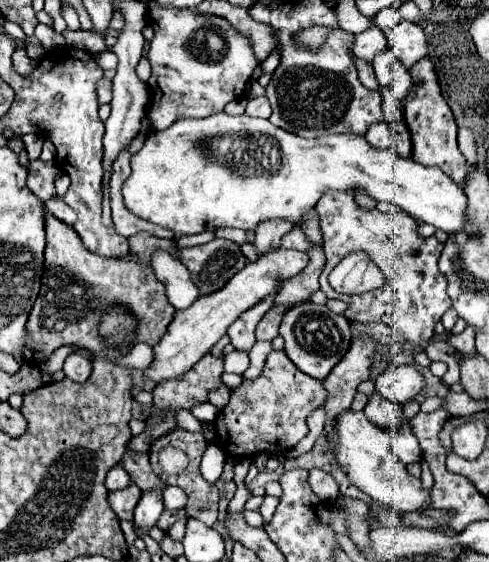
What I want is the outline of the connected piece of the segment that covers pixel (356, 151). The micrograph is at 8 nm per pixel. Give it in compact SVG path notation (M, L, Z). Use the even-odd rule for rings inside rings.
M226 112L212 114L208 118L184 118L176 120L168 130L154 130L146 136L140 152L130 160L132 174L122 186L122 196L126 208L152 224L170 228L178 236L198 234L204 230L216 230L220 226L254 230L258 222L268 218L286 218L300 224L304 214L316 206L324 190L356 190L364 188L374 200L386 200L400 206L406 214L414 216L418 222L432 224L444 230L448 236L458 234L468 224L466 208L468 198L464 190L448 178L440 168L428 168L414 160L400 158L394 150L374 150L364 136L358 134L336 134L326 138L306 140L286 130L280 130L270 120L230 116ZM220 134L246 134L246 152L230 162L220 162L210 150L210 138Z

